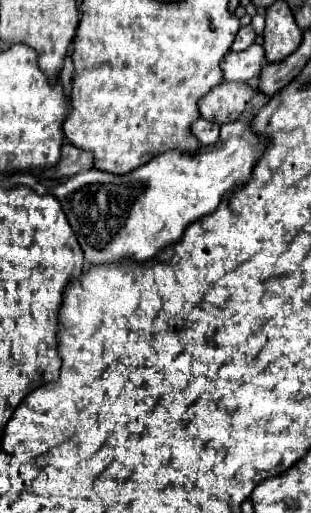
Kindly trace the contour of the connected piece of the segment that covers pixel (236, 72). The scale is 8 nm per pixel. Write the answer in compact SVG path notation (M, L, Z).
M254 43L240 53L234 53L234 51L226 53L220 67L226 81L250 81L260 75L260 69L264 63L266 63L266 57L264 57L262 45Z

